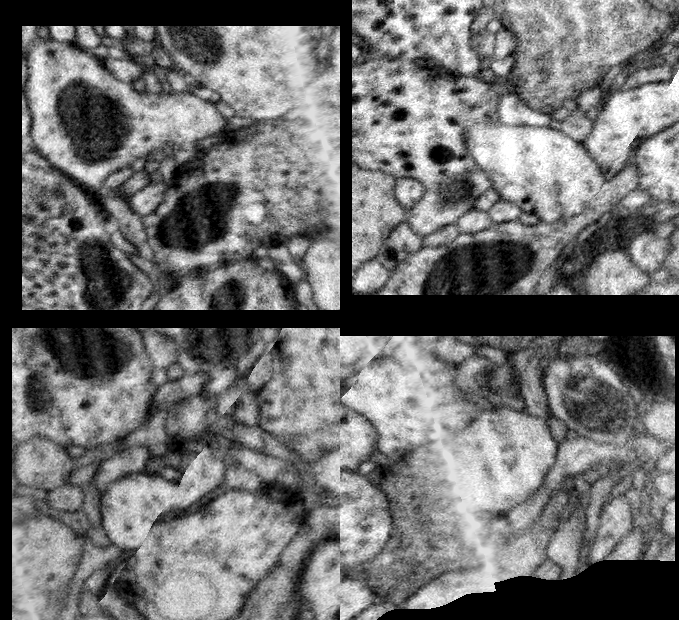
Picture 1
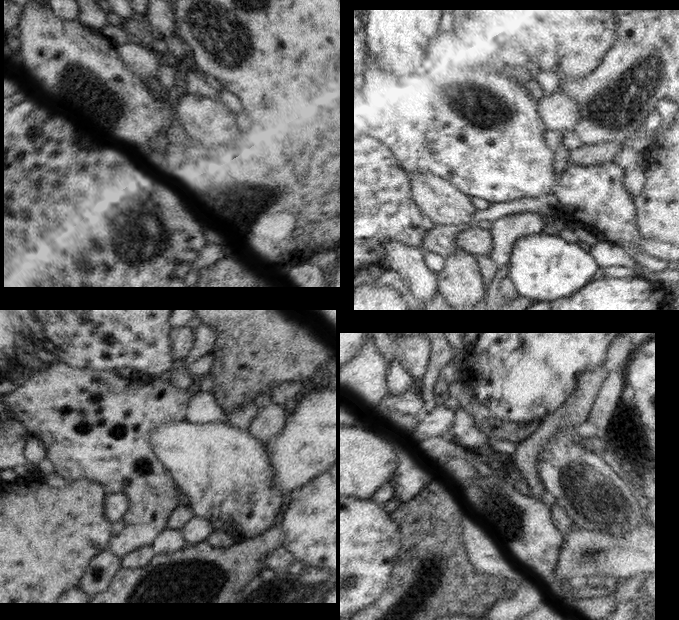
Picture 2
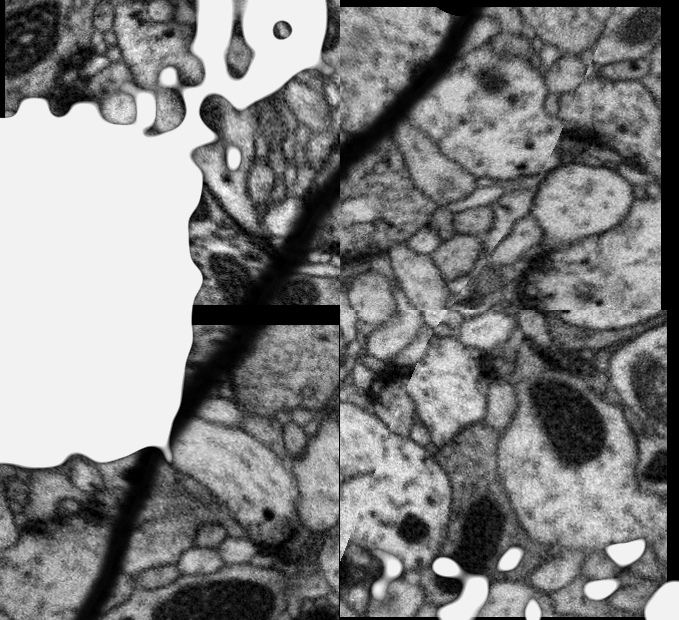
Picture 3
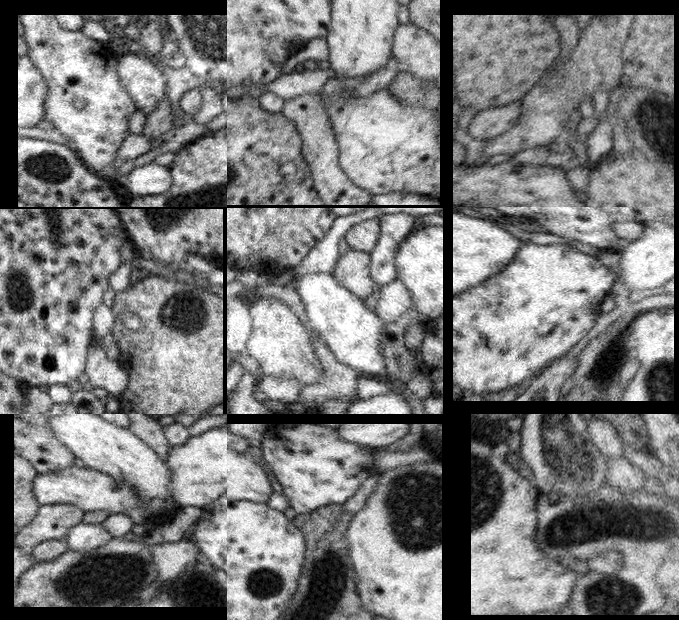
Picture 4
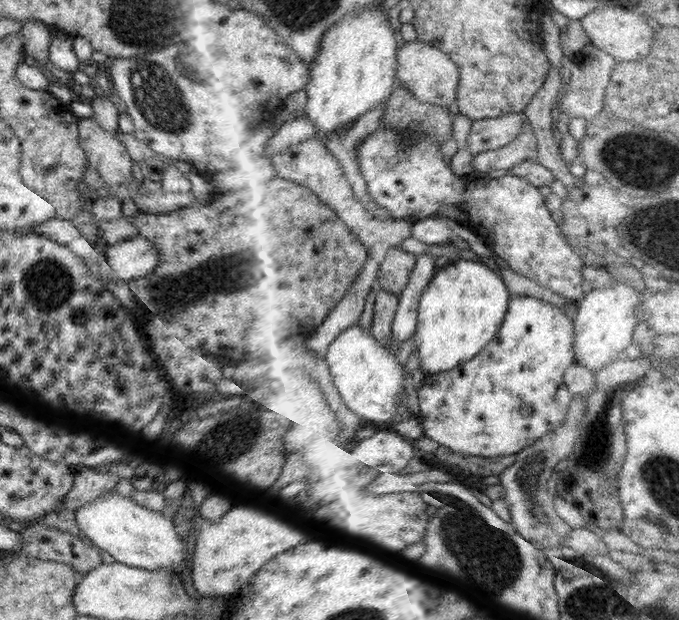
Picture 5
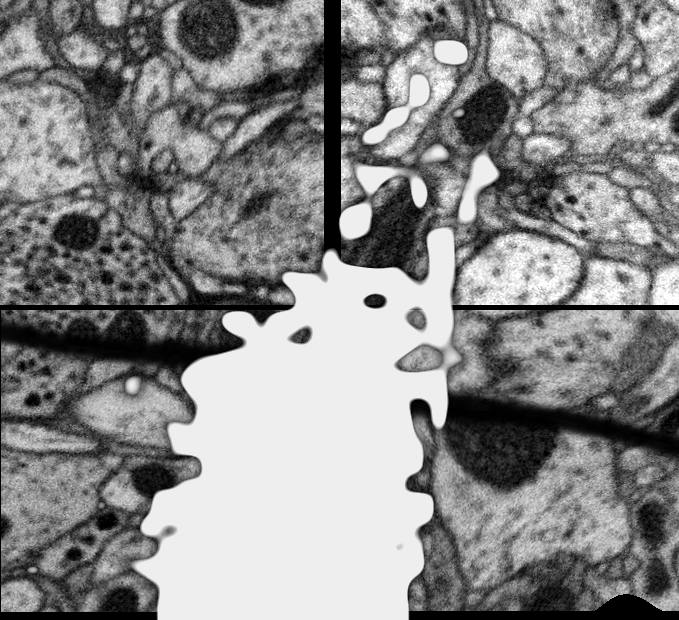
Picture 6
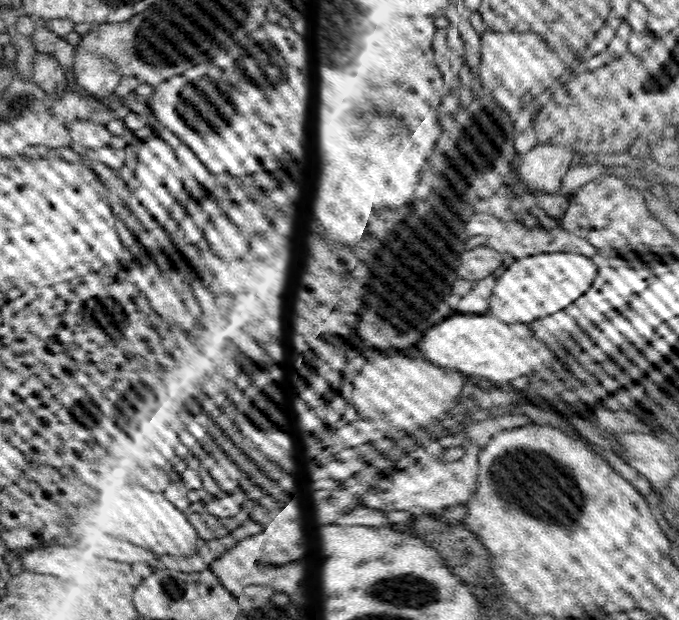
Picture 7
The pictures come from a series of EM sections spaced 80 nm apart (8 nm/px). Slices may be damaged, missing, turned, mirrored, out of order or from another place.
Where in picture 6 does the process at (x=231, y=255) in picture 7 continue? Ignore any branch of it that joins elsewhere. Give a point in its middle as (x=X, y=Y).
(x=159, y=131)

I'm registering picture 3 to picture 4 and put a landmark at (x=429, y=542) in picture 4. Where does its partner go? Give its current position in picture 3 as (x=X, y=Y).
(x=583, y=457)

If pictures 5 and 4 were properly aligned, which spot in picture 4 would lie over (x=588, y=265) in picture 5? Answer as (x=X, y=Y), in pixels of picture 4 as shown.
(x=628, y=221)

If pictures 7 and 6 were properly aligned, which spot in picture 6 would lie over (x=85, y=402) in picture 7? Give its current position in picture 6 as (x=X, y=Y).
(x=82, y=326)

